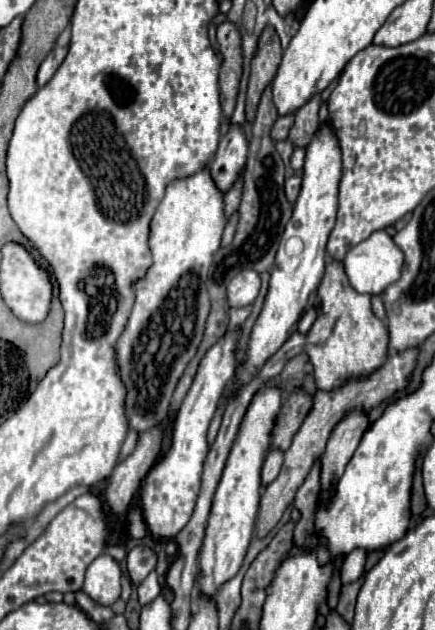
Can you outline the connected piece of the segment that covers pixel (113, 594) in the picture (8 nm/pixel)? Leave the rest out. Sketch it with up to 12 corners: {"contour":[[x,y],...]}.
{"contour":[[102,553],[88,565],[82,591],[102,605],[120,597],[118,561]]}

